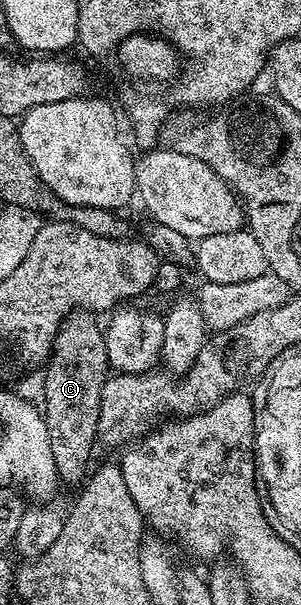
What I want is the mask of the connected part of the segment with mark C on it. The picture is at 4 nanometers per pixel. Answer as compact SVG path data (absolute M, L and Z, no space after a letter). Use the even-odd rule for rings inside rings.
M88 310L72 311L58 329L50 356L44 363L46 375L42 378L40 409L42 419L48 424L52 460L56 460L58 481L63 487L77 487L87 477L86 465L90 462L98 433L100 392L108 377L108 363L106 336L94 318L97 317Z

